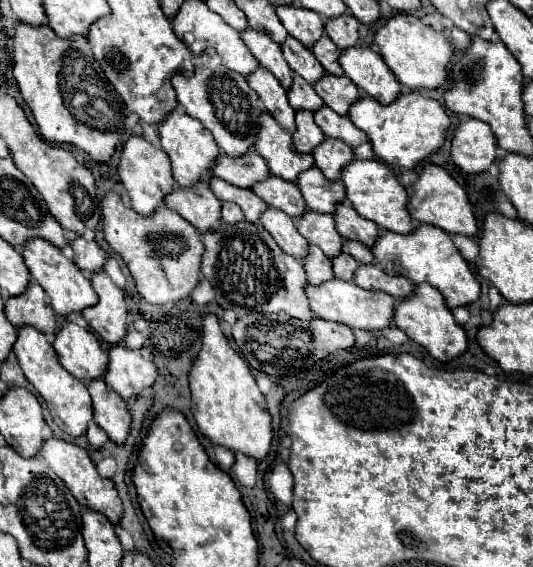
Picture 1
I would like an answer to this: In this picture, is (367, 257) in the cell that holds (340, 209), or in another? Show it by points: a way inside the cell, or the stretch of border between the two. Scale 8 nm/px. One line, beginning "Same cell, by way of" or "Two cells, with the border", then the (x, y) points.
Two cells, with the border (344, 239), (358, 240), (359, 242), (362, 242), (365, 246), (370, 247)

